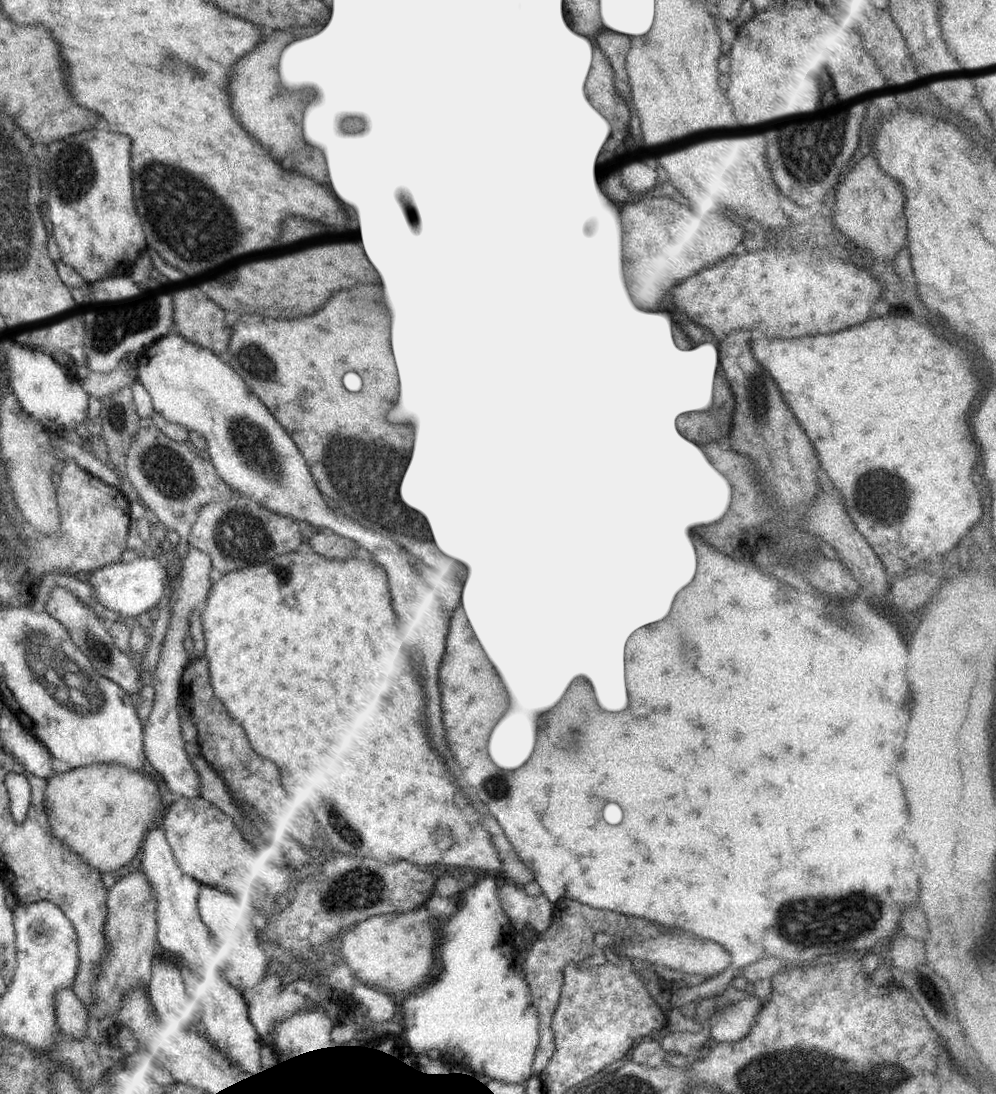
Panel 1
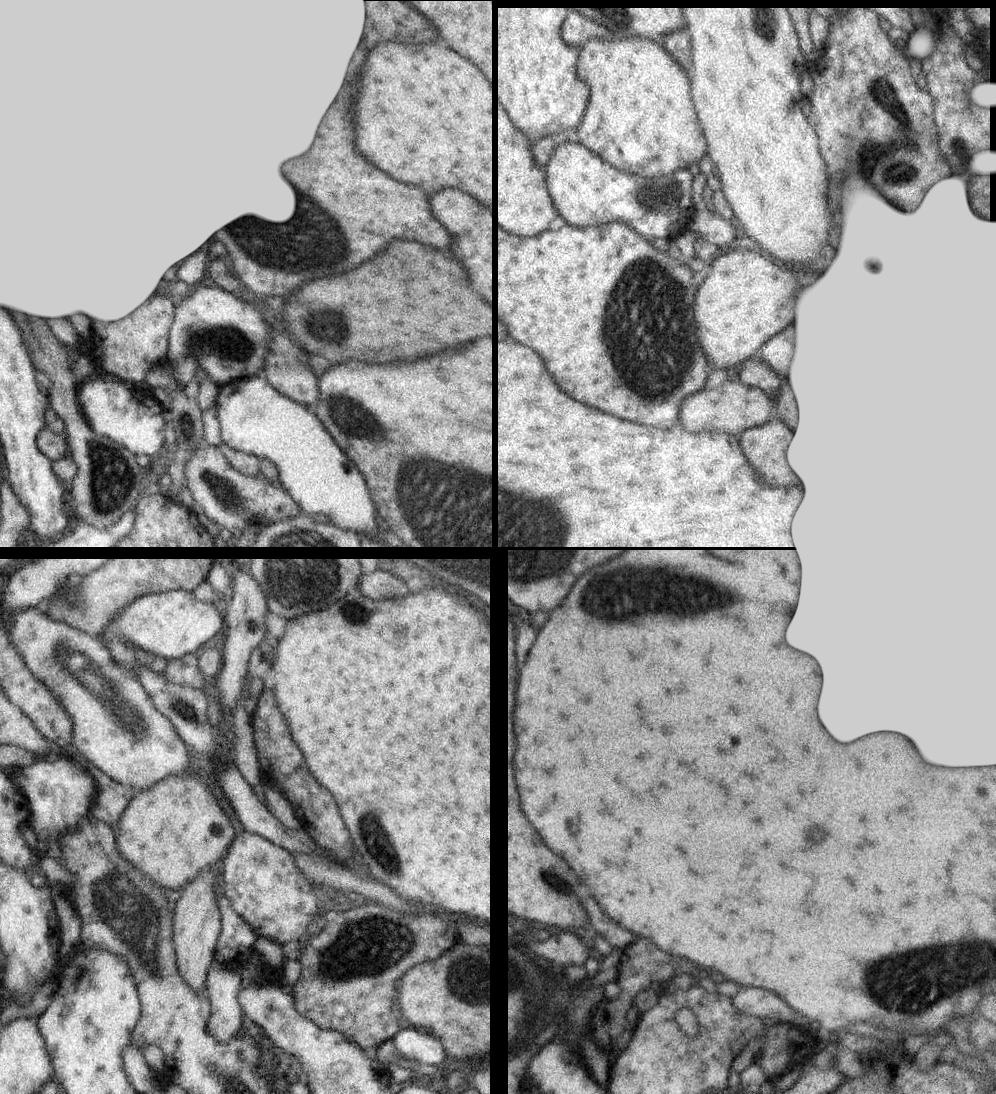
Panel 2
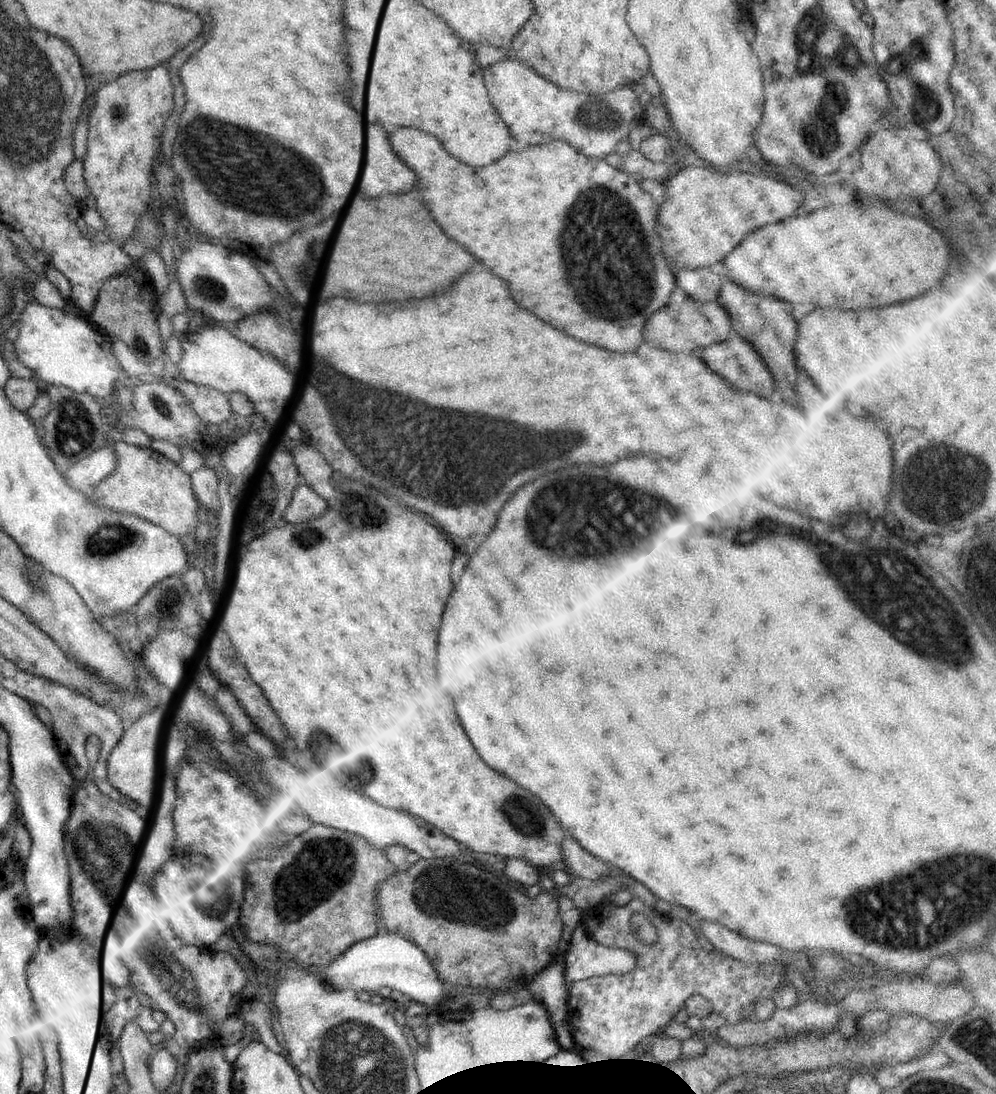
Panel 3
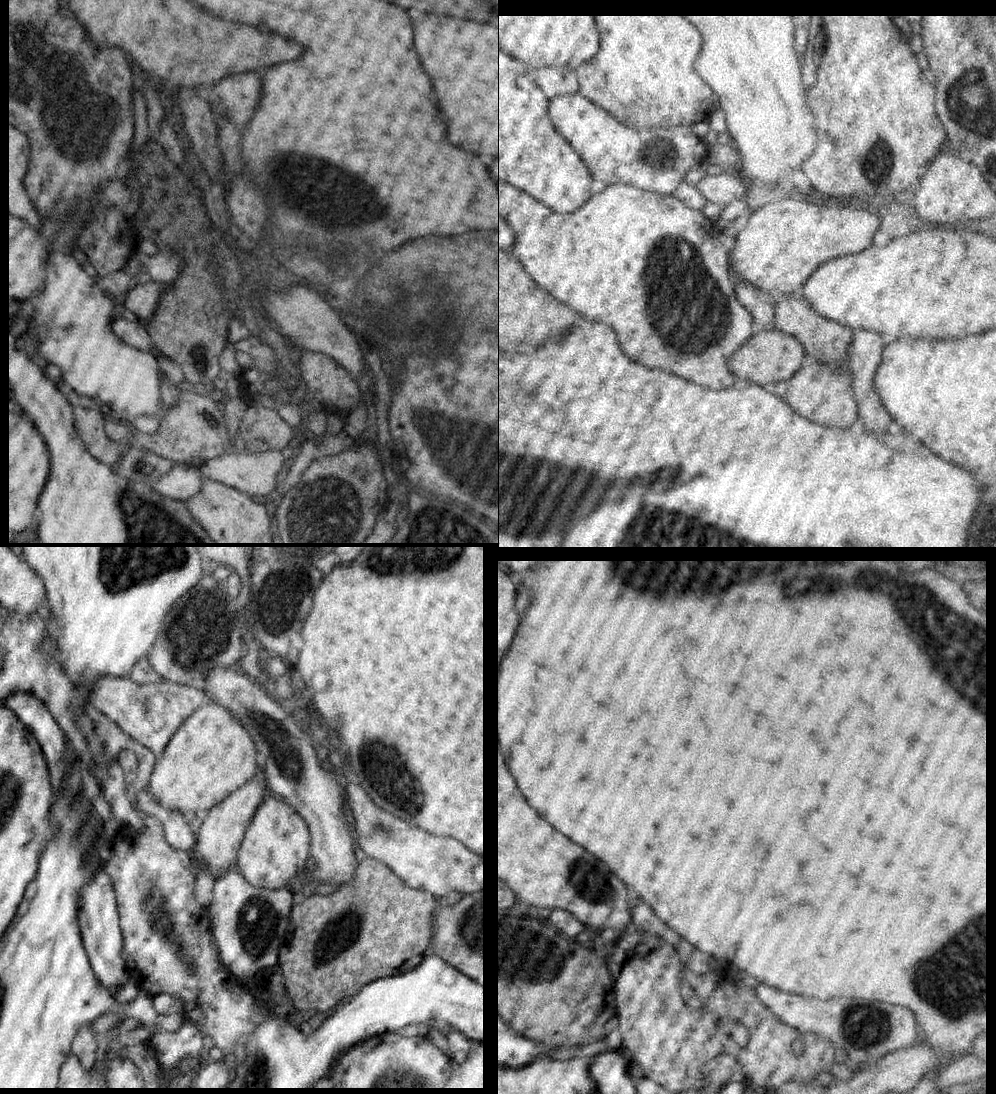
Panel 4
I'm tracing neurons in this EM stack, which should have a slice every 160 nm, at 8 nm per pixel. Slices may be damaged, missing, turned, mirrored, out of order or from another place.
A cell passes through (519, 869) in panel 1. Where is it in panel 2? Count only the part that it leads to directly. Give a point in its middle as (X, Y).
(618, 938)

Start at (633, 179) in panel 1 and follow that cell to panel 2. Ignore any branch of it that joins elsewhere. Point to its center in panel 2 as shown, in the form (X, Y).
(708, 225)

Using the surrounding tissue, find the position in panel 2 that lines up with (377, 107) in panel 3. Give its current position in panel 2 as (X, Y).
(440, 170)

